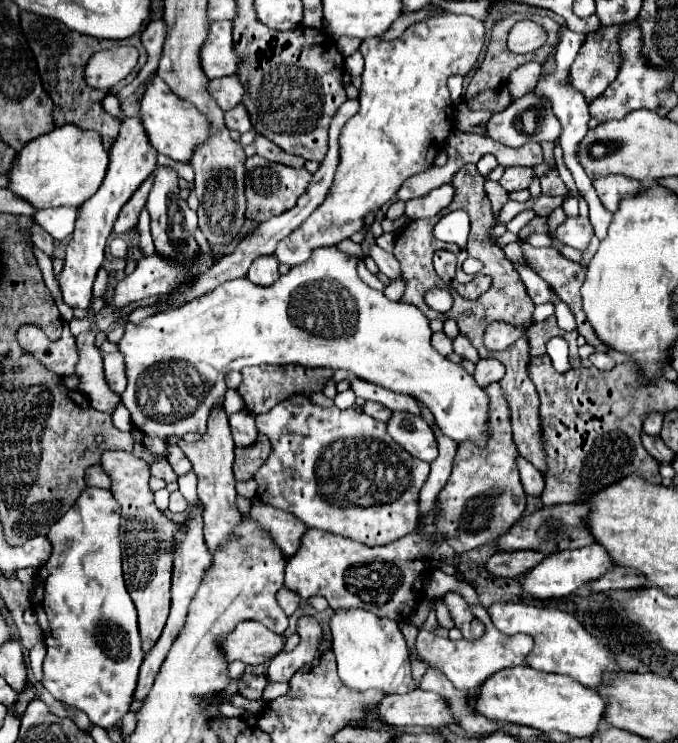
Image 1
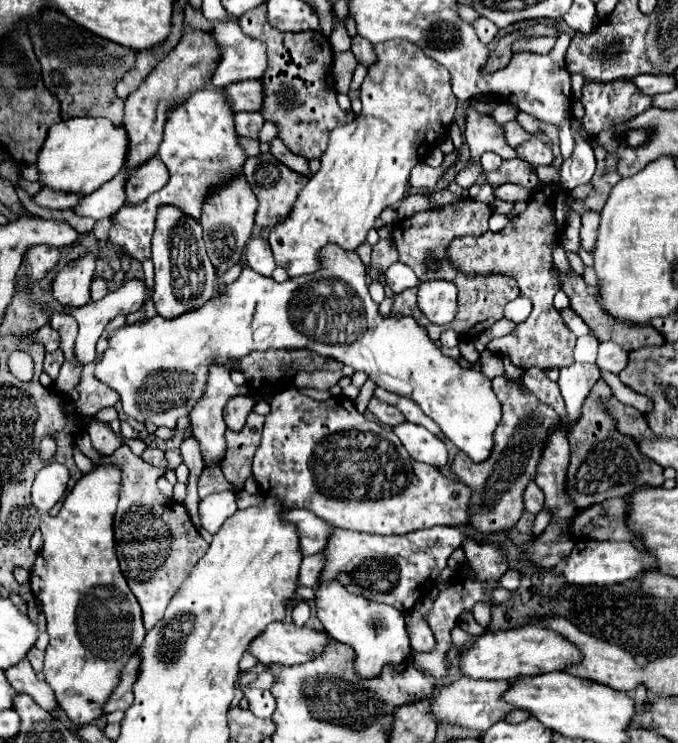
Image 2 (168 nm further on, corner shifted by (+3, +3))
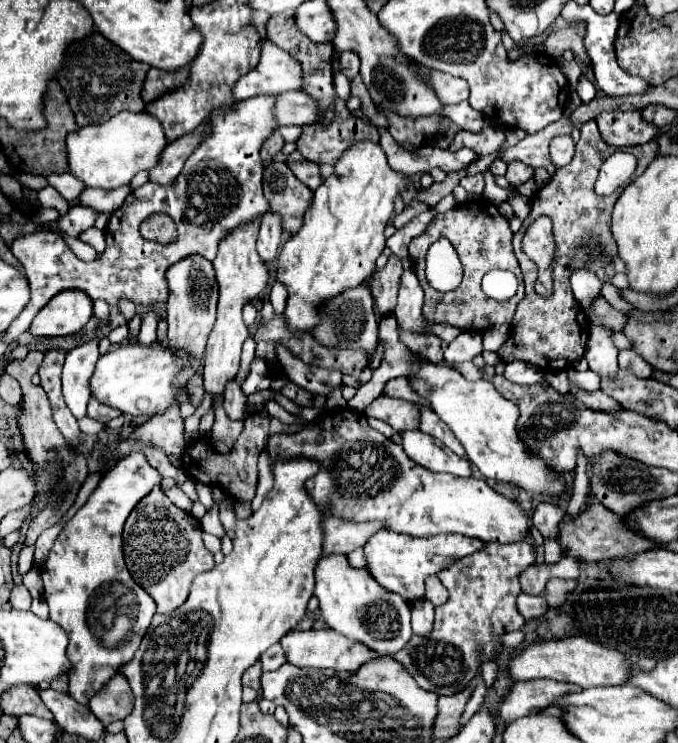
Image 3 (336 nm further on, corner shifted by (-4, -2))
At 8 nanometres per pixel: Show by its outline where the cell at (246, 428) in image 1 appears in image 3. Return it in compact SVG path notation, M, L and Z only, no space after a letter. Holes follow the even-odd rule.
M234 379L224 389L224 409L230 419L244 419L246 417L244 405L246 405L246 395L240 391L238 381Z

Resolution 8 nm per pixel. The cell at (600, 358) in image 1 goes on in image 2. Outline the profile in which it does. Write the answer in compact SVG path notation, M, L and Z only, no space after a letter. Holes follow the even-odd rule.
M601 342L599 344L599 354L597 354L597 366L599 370L619 374L627 366L627 354L619 344L613 342Z

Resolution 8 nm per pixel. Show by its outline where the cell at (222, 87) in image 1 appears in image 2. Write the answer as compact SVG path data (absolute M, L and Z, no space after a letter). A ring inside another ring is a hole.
M243 80L239 84L229 84L227 88L221 88L221 90L235 112L261 108L261 82L259 80Z

